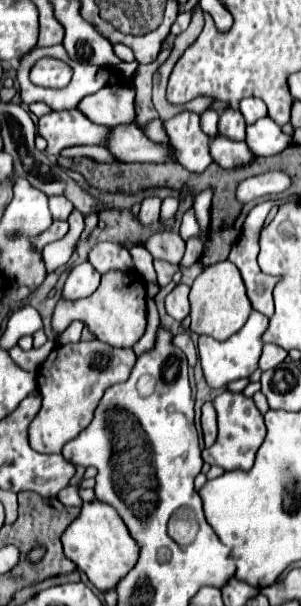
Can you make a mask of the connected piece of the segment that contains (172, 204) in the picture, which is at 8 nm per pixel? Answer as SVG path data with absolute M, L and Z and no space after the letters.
M166 197L162 201L162 213L160 213L160 217L164 217L164 219L174 217L176 211L178 211L178 199L176 197Z

